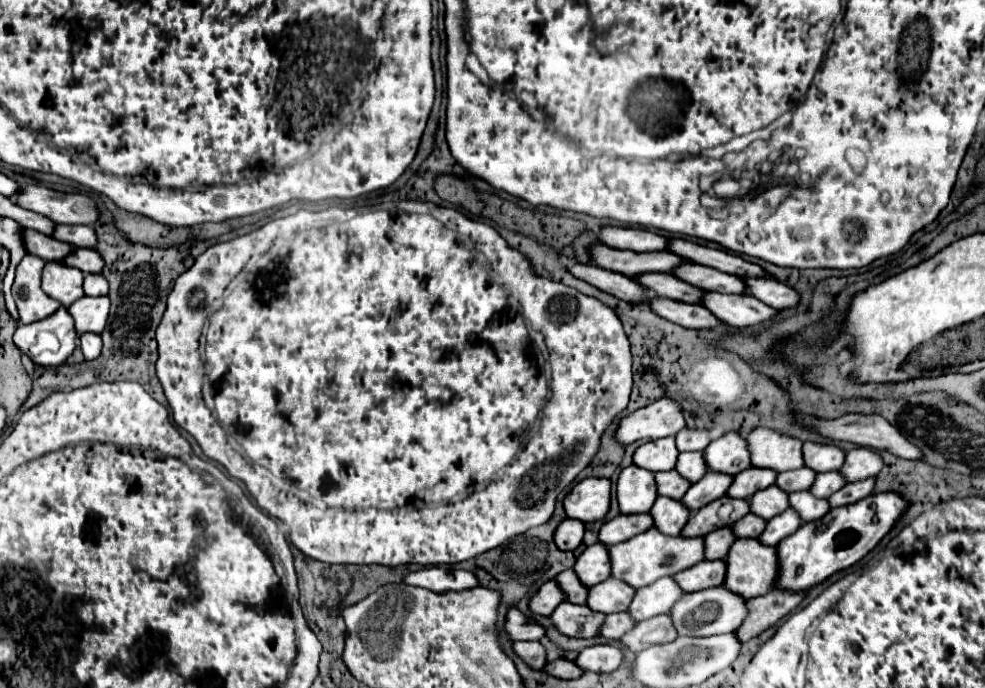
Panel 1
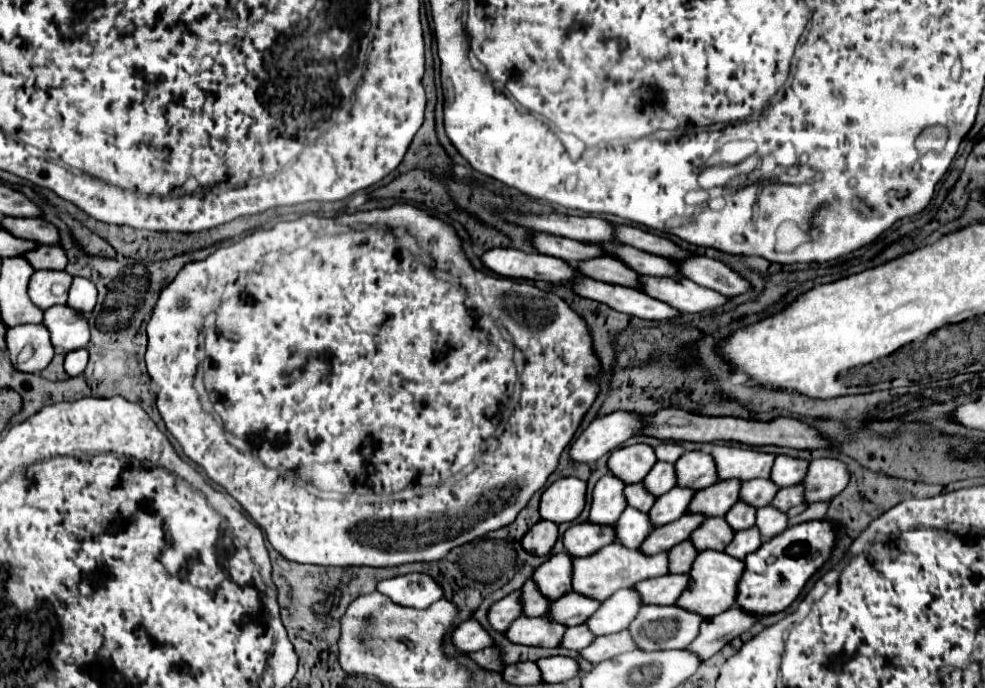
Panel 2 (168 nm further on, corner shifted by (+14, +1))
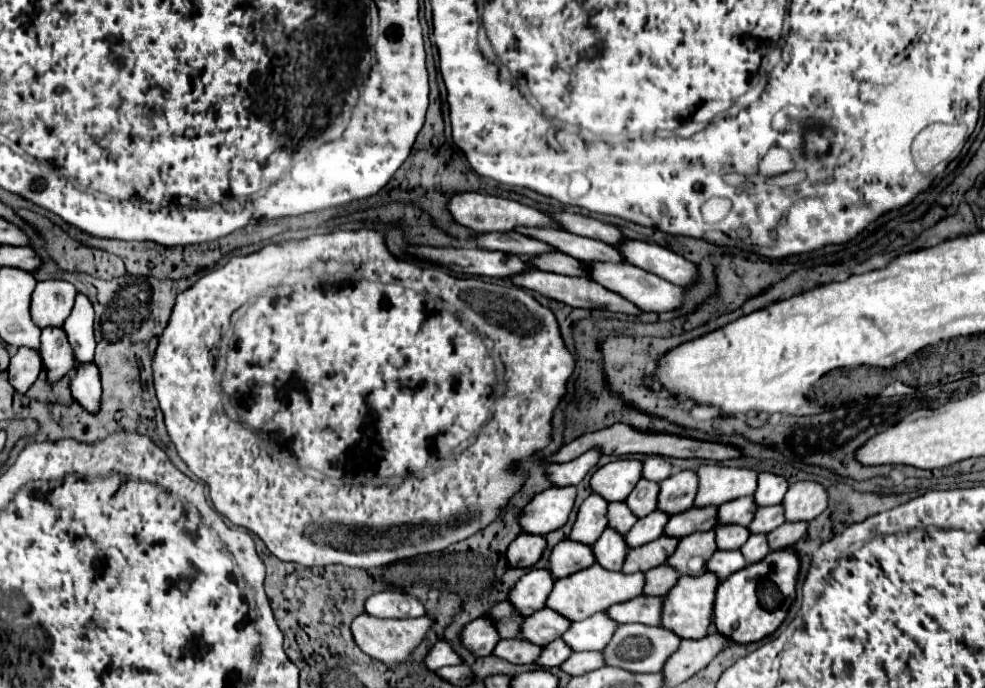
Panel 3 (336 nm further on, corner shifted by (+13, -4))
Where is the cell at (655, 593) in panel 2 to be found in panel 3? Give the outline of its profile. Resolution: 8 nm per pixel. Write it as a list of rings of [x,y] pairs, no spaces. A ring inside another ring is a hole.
[[[640,595],[630,603],[618,603],[610,607],[606,615],[614,619],[618,625],[626,623],[660,625],[660,611],[662,611],[662,599],[646,599],[646,595]]]

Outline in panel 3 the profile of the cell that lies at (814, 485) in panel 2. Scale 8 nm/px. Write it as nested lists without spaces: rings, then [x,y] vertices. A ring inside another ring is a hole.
[[[798,481],[788,487],[782,499],[786,523],[812,521],[828,507],[826,489],[814,481]]]

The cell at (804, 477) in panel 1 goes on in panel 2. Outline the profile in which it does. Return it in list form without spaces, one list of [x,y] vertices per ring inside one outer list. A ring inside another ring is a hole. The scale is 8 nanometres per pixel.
[[[747,480],[743,486],[741,486],[741,500],[749,502],[751,506],[767,506],[771,504],[771,500],[775,498],[775,494],[779,492],[781,488],[775,486],[773,480]]]

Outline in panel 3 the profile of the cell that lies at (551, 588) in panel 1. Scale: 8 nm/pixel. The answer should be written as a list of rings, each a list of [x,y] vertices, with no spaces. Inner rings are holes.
[[[486,617],[470,621],[462,633],[460,633],[460,643],[476,657],[486,657],[494,651],[494,645],[498,643],[498,633],[490,623],[486,623]]]

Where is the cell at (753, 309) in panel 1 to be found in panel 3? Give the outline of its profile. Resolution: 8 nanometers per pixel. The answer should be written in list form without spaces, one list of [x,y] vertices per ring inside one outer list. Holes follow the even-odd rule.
[[[594,261],[594,263],[582,263],[586,267],[586,273],[592,281],[596,281],[598,285],[606,287],[608,291],[618,293],[620,297],[628,299],[630,303],[634,303],[636,307],[640,307],[642,311],[656,311],[656,313],[664,313],[664,311],[672,311],[676,307],[680,307],[682,303],[682,295],[684,289],[672,283],[666,283],[664,279],[658,279],[658,275],[650,275],[634,265],[628,263],[610,263],[610,261]]]

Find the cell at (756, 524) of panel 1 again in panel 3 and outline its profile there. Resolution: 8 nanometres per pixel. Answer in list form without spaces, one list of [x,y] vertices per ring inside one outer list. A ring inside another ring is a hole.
[[[714,531],[694,533],[678,541],[678,547],[666,565],[672,567],[678,575],[702,575],[706,571],[706,559],[710,559],[714,551]]]

